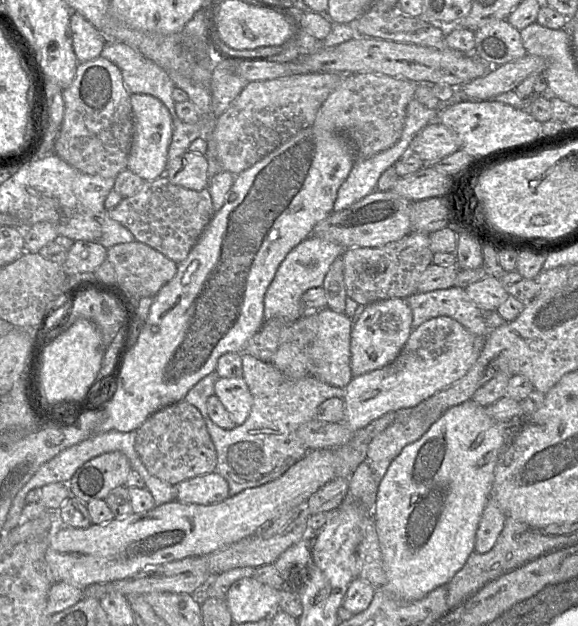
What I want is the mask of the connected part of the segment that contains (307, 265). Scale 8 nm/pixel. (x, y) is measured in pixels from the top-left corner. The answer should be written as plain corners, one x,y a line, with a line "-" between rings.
309,236
293,248
280,264
264,298
264,318
296,321
309,311
302,302
303,294
316,287
322,287
331,264
341,257
345,248
334,242

